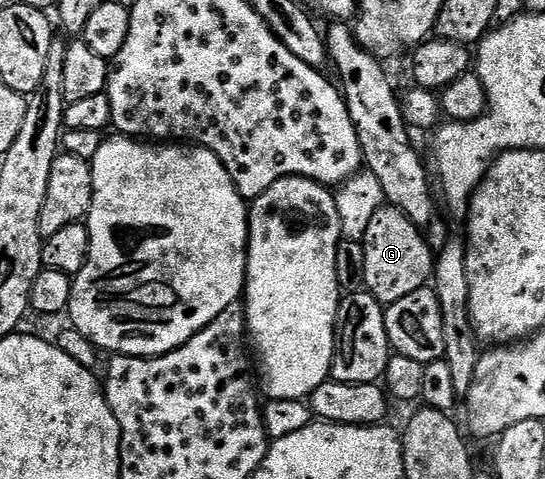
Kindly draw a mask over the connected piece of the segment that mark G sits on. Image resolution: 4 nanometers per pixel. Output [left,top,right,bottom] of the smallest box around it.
[360,205,436,302]

